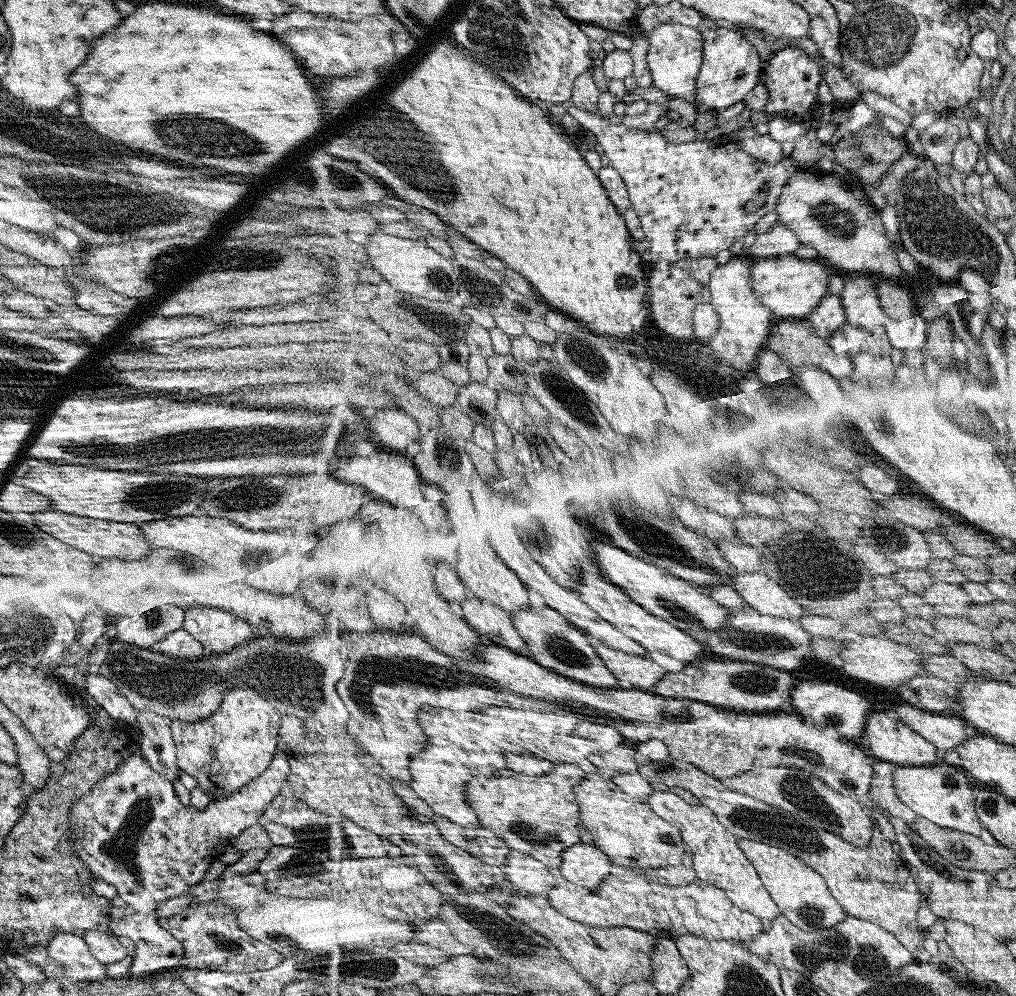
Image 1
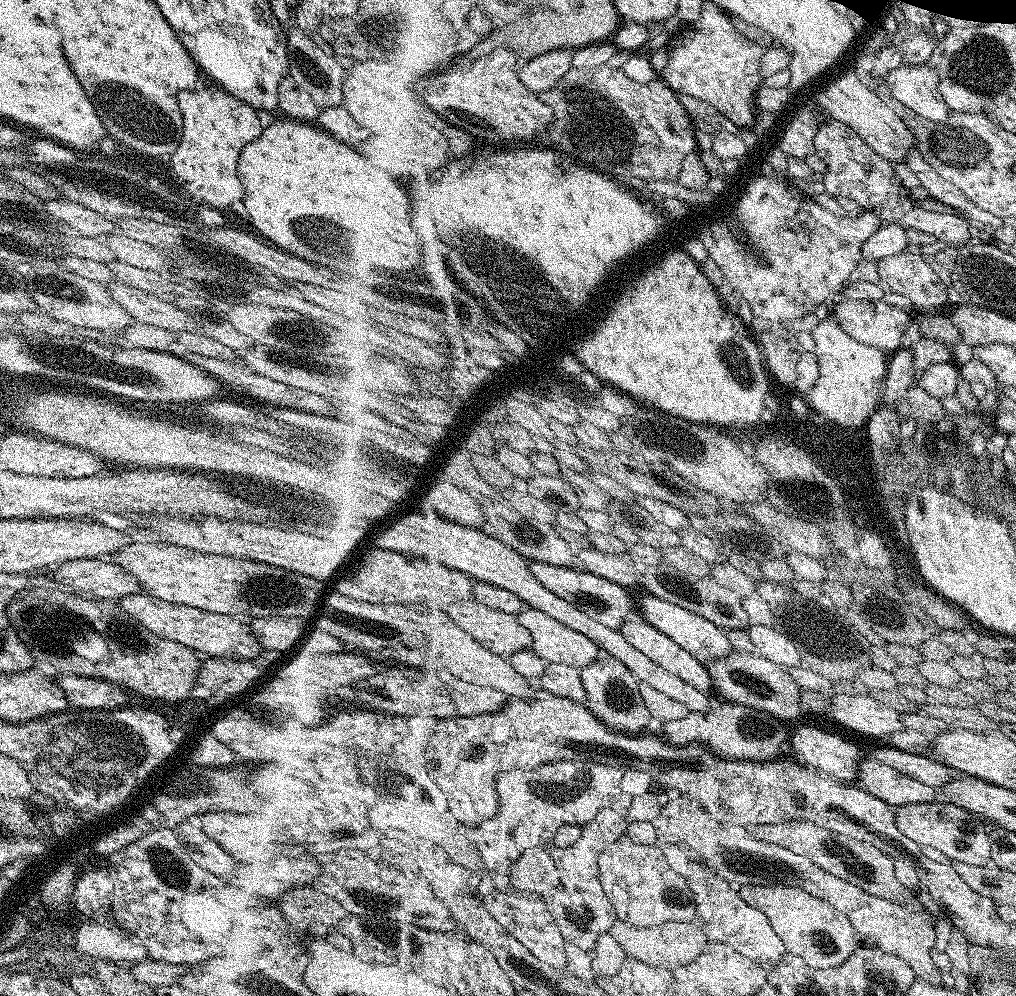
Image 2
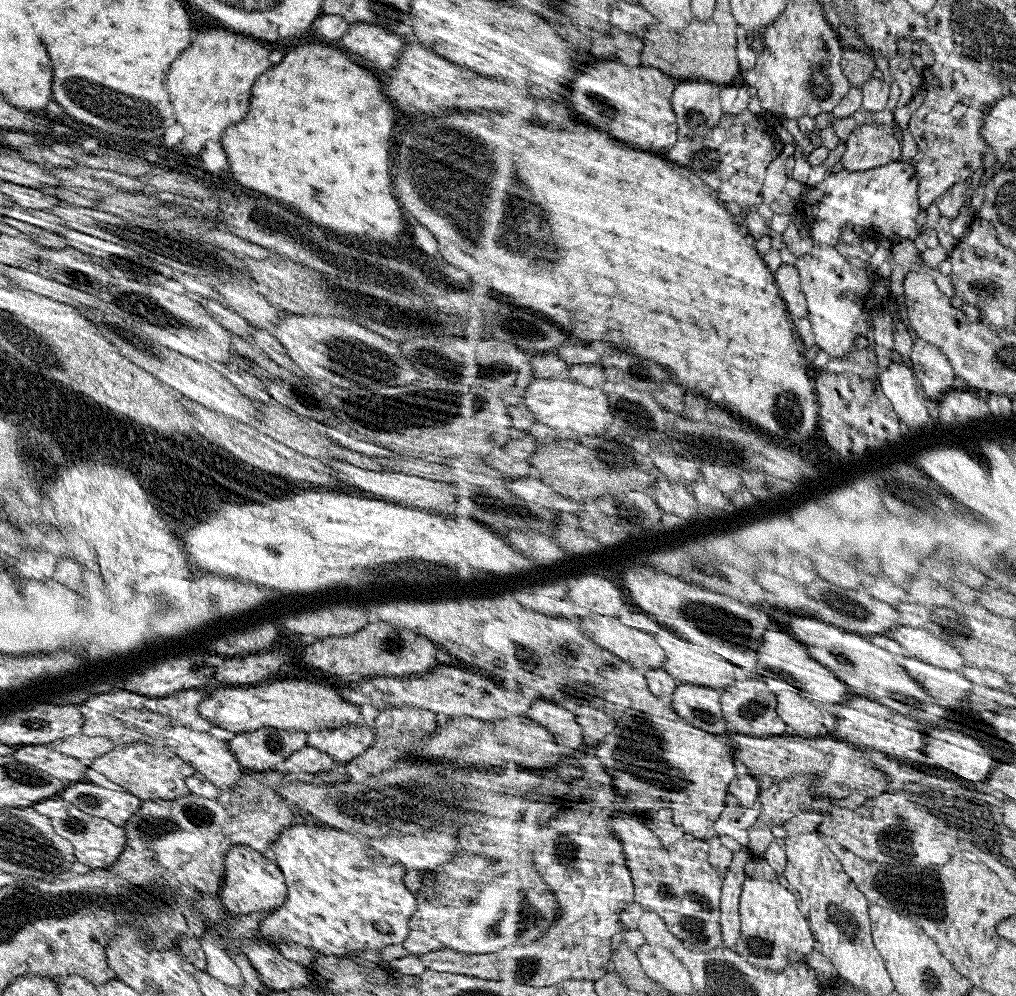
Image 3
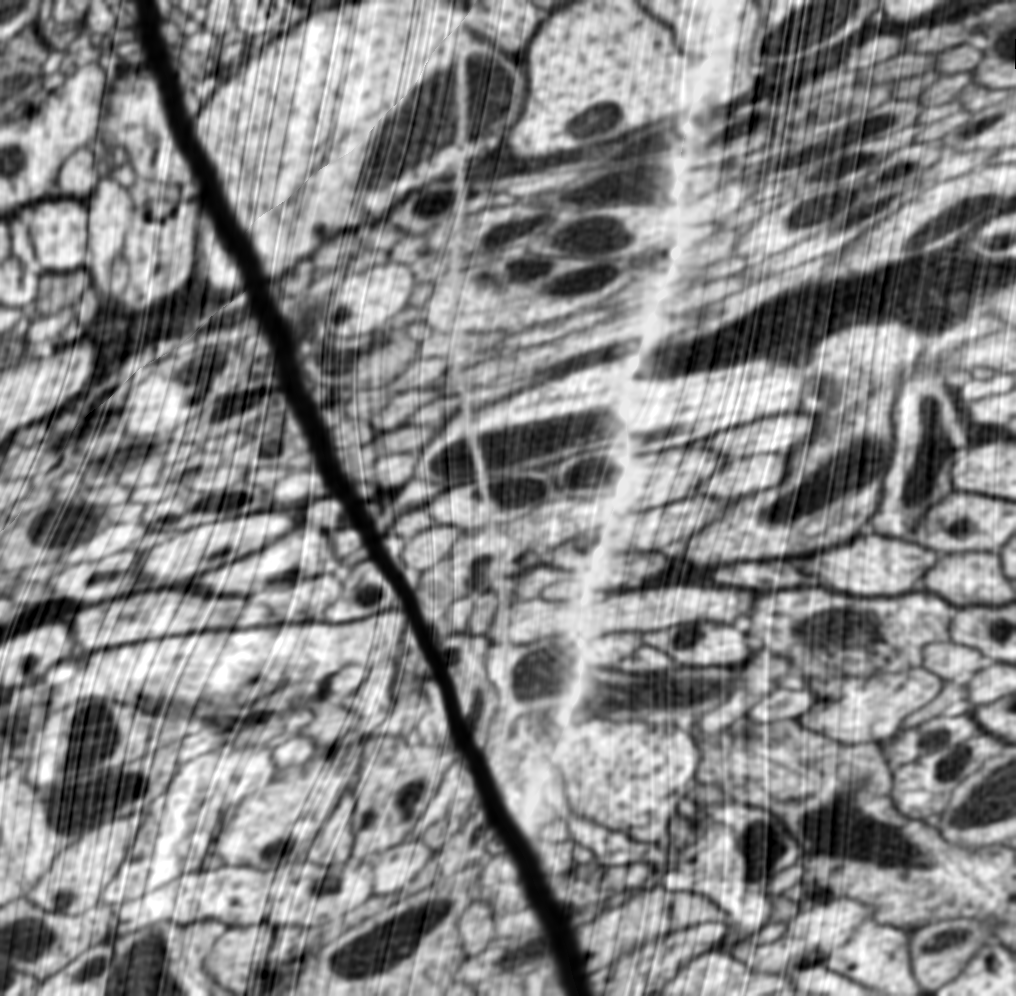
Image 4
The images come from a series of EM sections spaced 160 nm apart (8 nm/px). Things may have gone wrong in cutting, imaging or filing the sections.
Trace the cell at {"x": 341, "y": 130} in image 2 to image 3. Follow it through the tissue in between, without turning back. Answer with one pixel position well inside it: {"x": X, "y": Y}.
{"x": 375, "y": 45}

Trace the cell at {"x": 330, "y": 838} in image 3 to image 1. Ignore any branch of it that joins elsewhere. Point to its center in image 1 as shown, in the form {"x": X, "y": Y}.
{"x": 244, "y": 734}

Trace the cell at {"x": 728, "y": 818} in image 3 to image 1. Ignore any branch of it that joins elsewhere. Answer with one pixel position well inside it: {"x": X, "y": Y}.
{"x": 468, "y": 740}

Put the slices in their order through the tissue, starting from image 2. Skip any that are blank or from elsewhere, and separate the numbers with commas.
2, 1, 4, 3

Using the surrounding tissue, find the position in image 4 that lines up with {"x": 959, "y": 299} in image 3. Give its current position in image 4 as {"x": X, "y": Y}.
{"x": 51, "y": 92}

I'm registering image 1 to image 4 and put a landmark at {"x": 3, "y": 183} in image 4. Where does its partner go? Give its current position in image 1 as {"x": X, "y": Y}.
{"x": 862, "y": 238}

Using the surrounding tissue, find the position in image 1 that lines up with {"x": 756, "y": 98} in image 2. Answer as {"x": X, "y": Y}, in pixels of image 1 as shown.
{"x": 643, "y": 19}

